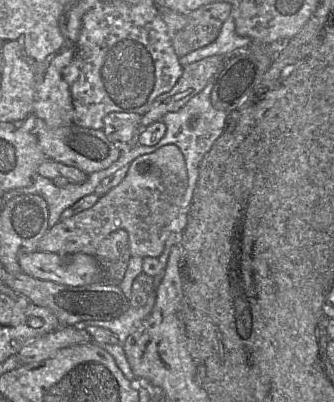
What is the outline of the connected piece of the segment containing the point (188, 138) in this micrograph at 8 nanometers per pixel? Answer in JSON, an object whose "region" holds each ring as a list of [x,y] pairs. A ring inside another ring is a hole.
{"region":[[[213,80],[209,81],[207,85],[199,93],[193,96],[181,109],[176,112],[167,113],[163,116],[161,121],[165,124],[166,131],[157,144],[153,146],[136,144],[132,148],[136,150],[122,156],[116,161],[117,169],[119,169],[125,165],[129,165],[134,159],[141,155],[154,152],[158,148],[169,144],[177,146],[184,157],[187,171],[187,187],[182,198],[180,208],[169,226],[170,236],[168,238],[167,235],[165,249],[158,258],[160,262],[160,272],[164,272],[165,270],[165,265],[167,263],[171,247],[174,245],[179,246],[180,244],[180,235],[178,234],[184,231],[187,224],[188,211],[191,206],[191,200],[193,199],[194,189],[198,180],[199,163],[204,155],[211,149],[216,139],[220,136],[228,115],[226,112],[217,110],[212,106],[210,100],[212,87]]]}

